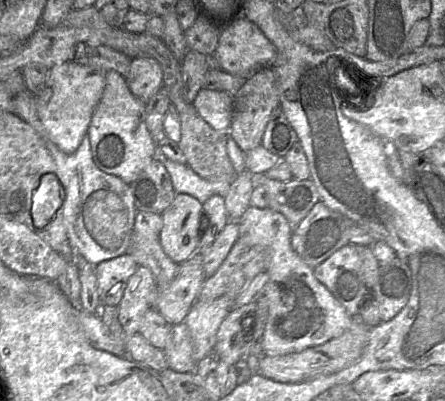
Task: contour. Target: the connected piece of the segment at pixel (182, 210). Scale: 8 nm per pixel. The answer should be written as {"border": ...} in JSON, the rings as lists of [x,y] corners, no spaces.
{"border":[[[176,194],[161,214],[160,245],[165,254],[179,265],[199,250],[202,208],[203,204],[193,196]]]}

